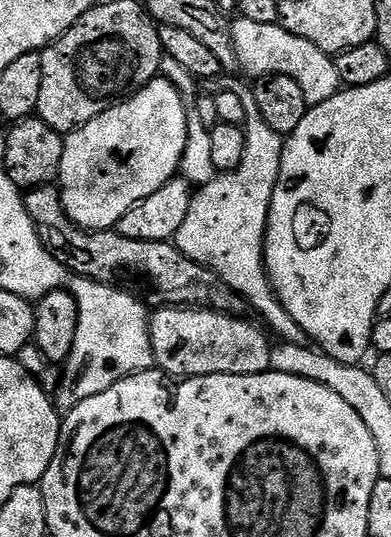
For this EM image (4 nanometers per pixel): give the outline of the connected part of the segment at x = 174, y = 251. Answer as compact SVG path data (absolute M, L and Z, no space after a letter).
M43 185L24 193L24 206L34 219L34 227L44 248L54 255L69 274L85 277L103 285L114 285L131 291L152 307L195 307L244 317L250 306L212 269L191 261L172 241L142 243L142 239L126 239L115 229L93 231L76 225L62 207L59 188Z

